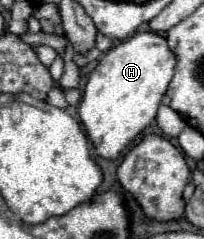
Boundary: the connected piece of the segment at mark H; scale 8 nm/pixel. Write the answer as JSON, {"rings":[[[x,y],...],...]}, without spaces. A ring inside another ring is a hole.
{"rings":[[[139,32],[103,54],[79,102],[79,118],[95,156],[117,160],[129,144],[143,134],[157,114],[161,98],[173,78],[173,68],[175,56],[169,52],[167,40],[155,32]]]}

